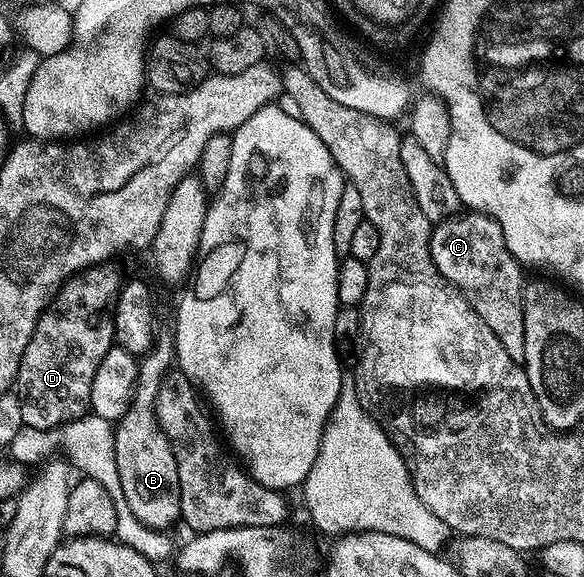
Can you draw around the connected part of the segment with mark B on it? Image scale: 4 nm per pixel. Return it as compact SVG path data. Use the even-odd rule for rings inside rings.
M160 333L155 338L153 345L146 354L142 355L135 372L135 390L131 393L131 403L121 416L119 422L114 423L115 443L113 452L117 456L117 476L121 476L121 492L125 492L125 500L129 500L129 508L141 524L151 527L153 530L171 528L176 521L180 521L179 513L179 481L177 480L177 460L173 456L171 442L167 439L167 431L161 428L159 423L159 393L161 384L168 370L172 369L175 362L175 344L170 333Z

